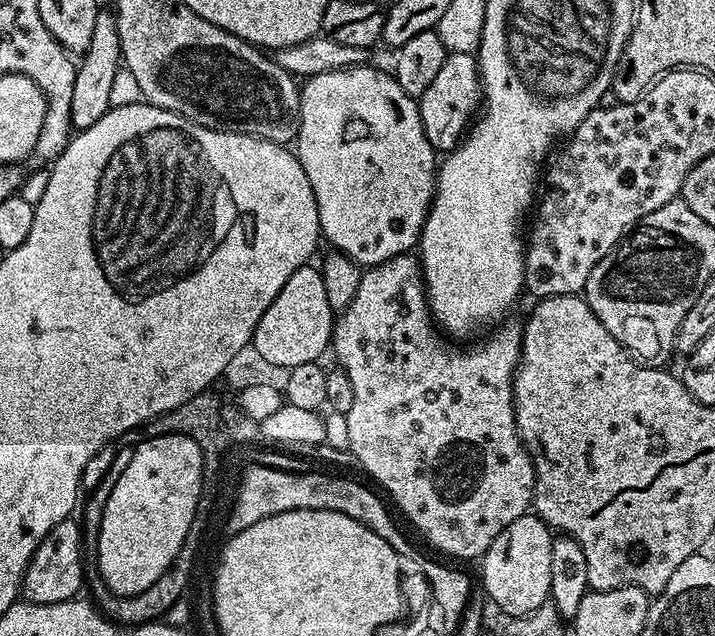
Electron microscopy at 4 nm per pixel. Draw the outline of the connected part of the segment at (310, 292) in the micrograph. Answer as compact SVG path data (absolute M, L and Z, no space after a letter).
M305 266L290 274L286 286L278 290L278 298L266 306L266 314L258 318L251 347L256 348L266 362L274 362L274 366L286 369L302 366L306 362L317 362L323 352L329 351L333 323L334 313L326 298L326 286L322 286L320 269Z

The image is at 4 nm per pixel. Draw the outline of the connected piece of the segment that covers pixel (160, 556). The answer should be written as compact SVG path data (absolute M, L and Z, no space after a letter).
M166 433L161 436L141 439L132 448L132 457L122 470L118 482L114 482L110 498L102 512L100 532L97 534L97 554L94 563L100 571L100 578L114 596L142 594L174 562L178 550L197 523L196 511L204 487L204 456L198 442L182 433Z

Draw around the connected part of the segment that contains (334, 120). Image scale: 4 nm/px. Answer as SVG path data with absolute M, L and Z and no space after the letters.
M372 67L343 68L307 77L300 88L300 129L294 141L295 154L318 202L323 239L361 266L381 264L417 247L438 171L438 153L426 138L419 103L398 86L391 71L379 72Z

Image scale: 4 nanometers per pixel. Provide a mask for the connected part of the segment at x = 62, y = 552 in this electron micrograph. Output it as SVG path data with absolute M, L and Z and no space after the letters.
M75 519L58 522L50 534L34 550L24 575L22 596L30 604L53 604L66 602L81 595L86 584L86 563L81 548L82 528Z

